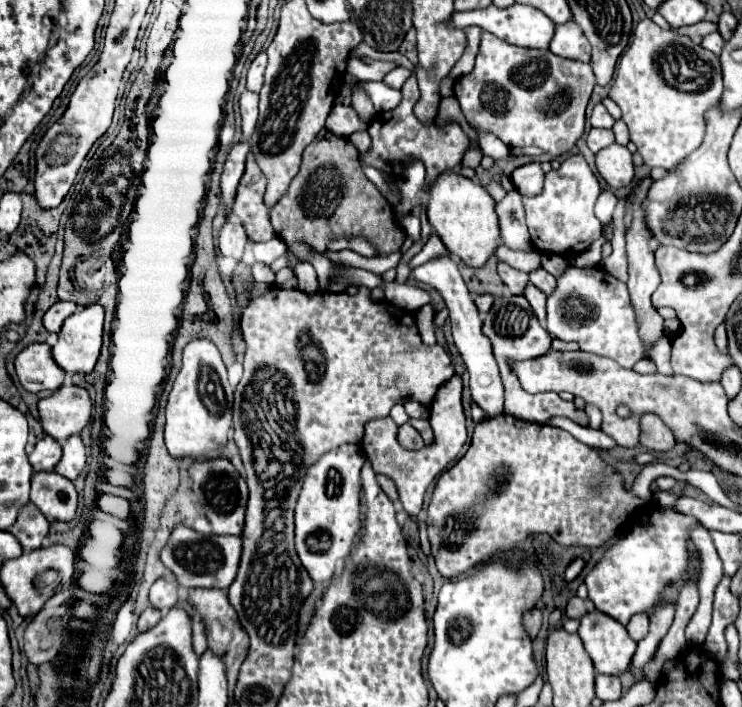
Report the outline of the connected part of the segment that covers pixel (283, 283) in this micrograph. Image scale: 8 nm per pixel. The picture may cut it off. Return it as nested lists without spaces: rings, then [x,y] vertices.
[[[285,267],[276,273],[275,282],[276,287],[291,289],[297,289],[297,278],[294,271],[290,267]]]

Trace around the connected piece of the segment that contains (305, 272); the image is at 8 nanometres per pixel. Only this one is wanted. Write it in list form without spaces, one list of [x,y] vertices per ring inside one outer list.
[[[299,265],[295,267],[295,273],[299,277],[299,289],[311,293],[317,289],[317,279],[315,279],[315,269],[311,265]]]

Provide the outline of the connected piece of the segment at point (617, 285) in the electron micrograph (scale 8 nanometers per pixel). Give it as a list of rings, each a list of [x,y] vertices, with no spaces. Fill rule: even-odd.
[[[601,265],[585,269],[569,267],[565,275],[557,279],[557,289],[547,297],[547,331],[557,339],[577,341],[583,351],[611,357],[627,369],[631,369],[639,359],[645,357],[645,343],[641,343],[641,335],[637,335],[637,313],[633,311],[627,285],[609,275]]]

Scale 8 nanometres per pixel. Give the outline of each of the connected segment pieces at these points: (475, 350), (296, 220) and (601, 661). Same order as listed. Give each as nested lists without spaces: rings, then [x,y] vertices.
[[[439,257],[439,259],[433,259],[429,263],[423,263],[419,267],[415,267],[411,271],[411,275],[421,281],[421,283],[427,283],[431,285],[433,289],[439,291],[439,295],[445,299],[447,303],[447,309],[449,309],[449,319],[451,319],[451,327],[453,327],[453,339],[455,339],[455,345],[467,365],[467,371],[469,371],[469,377],[471,377],[471,397],[473,401],[489,415],[489,417],[495,417],[495,415],[501,415],[503,413],[503,387],[501,387],[501,373],[499,373],[499,367],[497,367],[497,361],[493,357],[493,349],[491,349],[491,343],[489,339],[481,333],[481,317],[479,317],[479,311],[473,303],[473,297],[457,269],[457,261],[453,261],[451,257]]]
[[[329,129],[319,131],[313,143],[305,147],[299,173],[291,181],[289,191],[271,209],[271,225],[277,231],[277,235],[285,241],[287,247],[291,247],[293,243],[305,243],[317,253],[323,253],[327,245],[339,237],[363,237],[377,249],[377,257],[385,257],[393,251],[399,251],[405,241],[405,231],[393,219],[393,207],[377,191],[377,187],[363,175],[361,165],[357,161],[355,145],[345,137],[333,135]]]
[[[593,611],[581,619],[579,637],[597,673],[605,675],[621,675],[629,667],[637,647],[627,629],[601,611]]]

